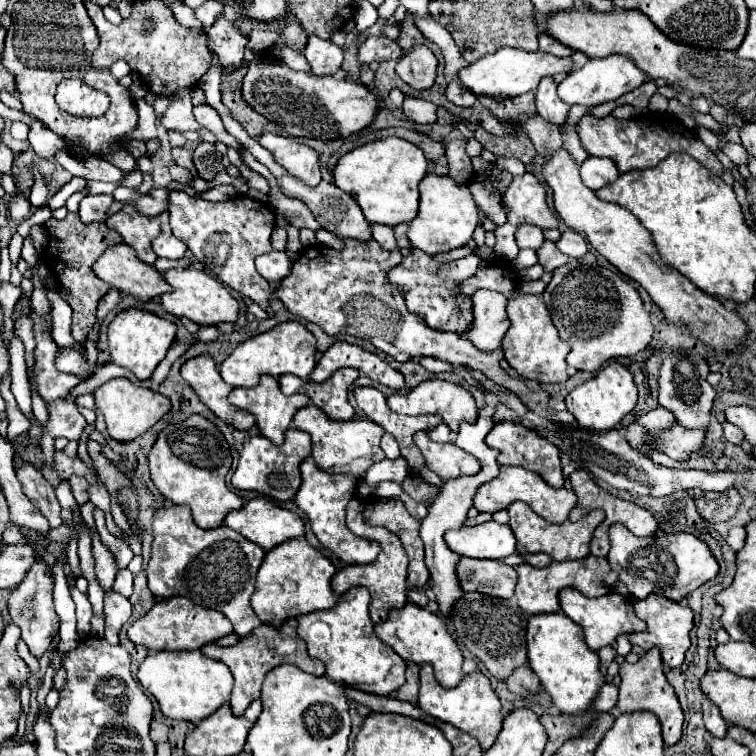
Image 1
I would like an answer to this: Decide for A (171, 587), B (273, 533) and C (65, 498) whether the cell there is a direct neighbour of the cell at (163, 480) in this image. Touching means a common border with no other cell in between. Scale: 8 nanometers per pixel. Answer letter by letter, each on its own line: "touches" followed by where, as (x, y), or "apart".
A: touches (193, 517)
B: touches (231, 510)
C: apart

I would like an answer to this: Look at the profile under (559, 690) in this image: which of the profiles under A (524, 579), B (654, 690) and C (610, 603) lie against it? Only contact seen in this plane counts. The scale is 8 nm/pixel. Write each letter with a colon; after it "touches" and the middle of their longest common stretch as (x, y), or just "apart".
A: touches (544, 612)
B: apart
C: touches (581, 628)

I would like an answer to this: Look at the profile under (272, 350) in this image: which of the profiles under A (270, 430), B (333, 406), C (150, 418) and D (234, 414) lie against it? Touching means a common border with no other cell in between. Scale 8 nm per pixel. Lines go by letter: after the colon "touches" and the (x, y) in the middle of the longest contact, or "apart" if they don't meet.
A: touches (258, 381)
B: touches (293, 374)
C: apart
D: touches (223, 377)

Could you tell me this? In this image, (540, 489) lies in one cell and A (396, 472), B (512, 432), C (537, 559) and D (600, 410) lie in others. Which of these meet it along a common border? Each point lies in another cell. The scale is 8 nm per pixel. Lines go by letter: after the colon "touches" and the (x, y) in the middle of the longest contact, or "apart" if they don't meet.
A: apart
B: touches (536, 473)
C: apart
D: apart

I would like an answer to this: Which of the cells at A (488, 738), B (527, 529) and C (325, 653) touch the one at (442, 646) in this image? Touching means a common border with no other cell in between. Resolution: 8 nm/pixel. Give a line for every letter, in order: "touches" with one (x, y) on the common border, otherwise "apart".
A: touches (438, 680)
B: apart
C: touches (388, 644)

